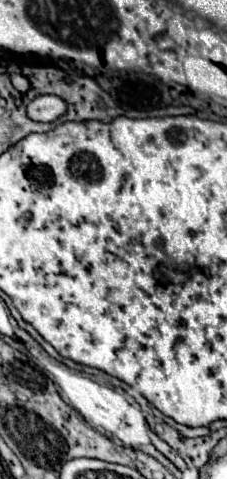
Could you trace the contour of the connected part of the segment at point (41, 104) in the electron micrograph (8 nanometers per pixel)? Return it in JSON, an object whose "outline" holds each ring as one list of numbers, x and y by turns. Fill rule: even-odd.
{"outline":[[37,95,27,105,27,117,33,121,55,121,67,111,67,105,57,95]]}

